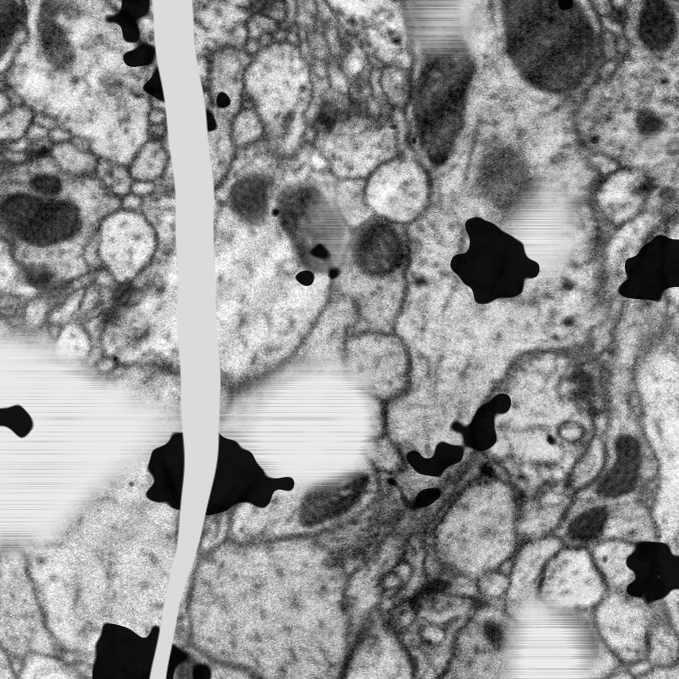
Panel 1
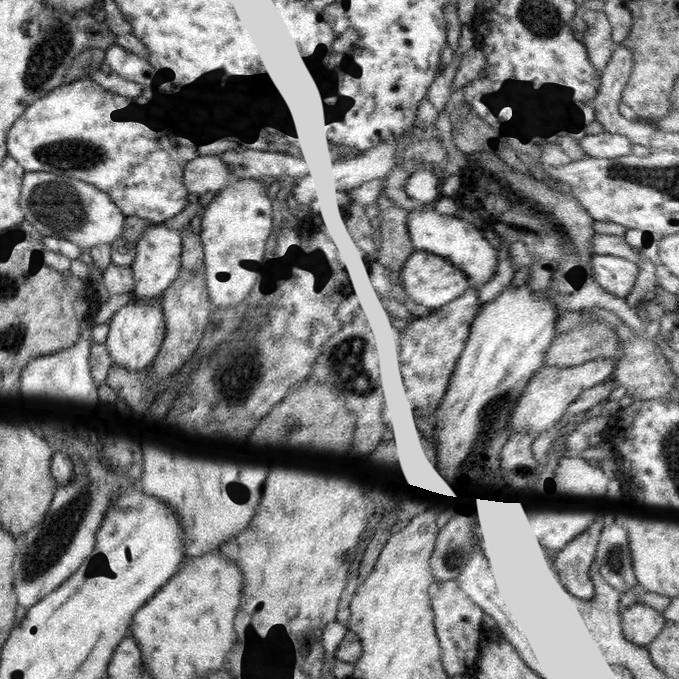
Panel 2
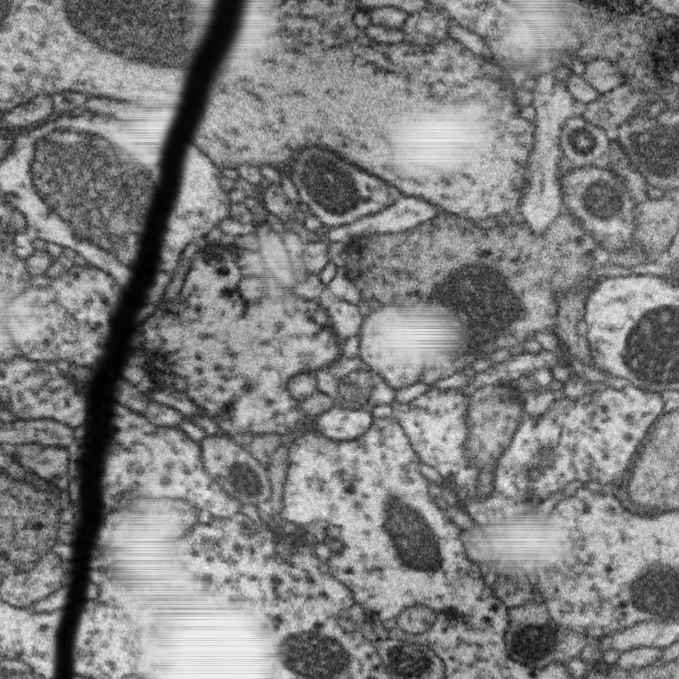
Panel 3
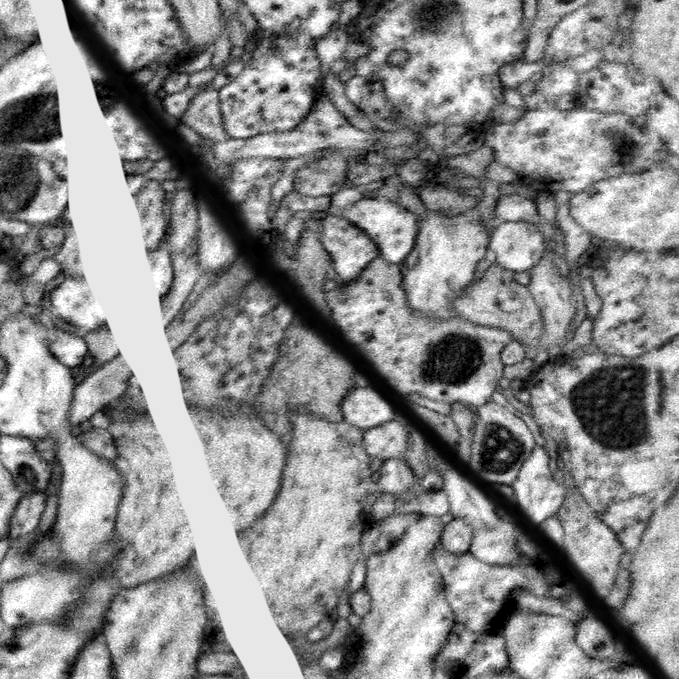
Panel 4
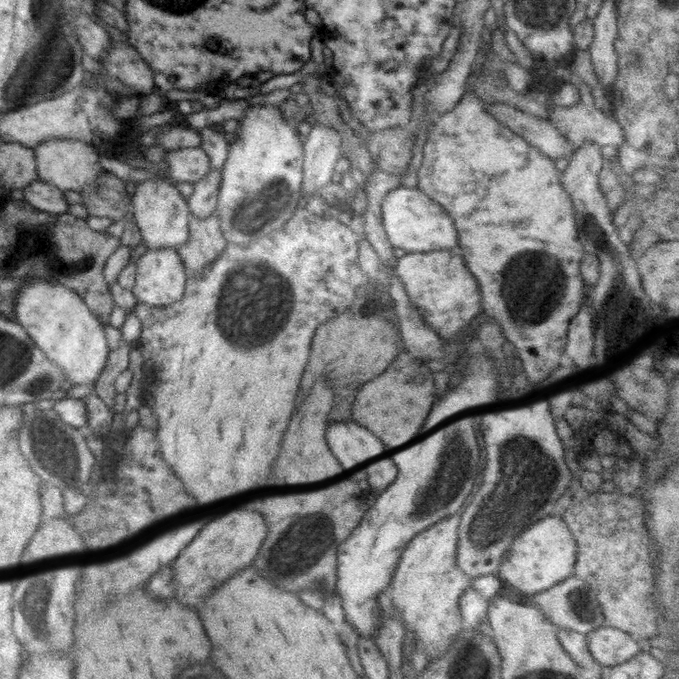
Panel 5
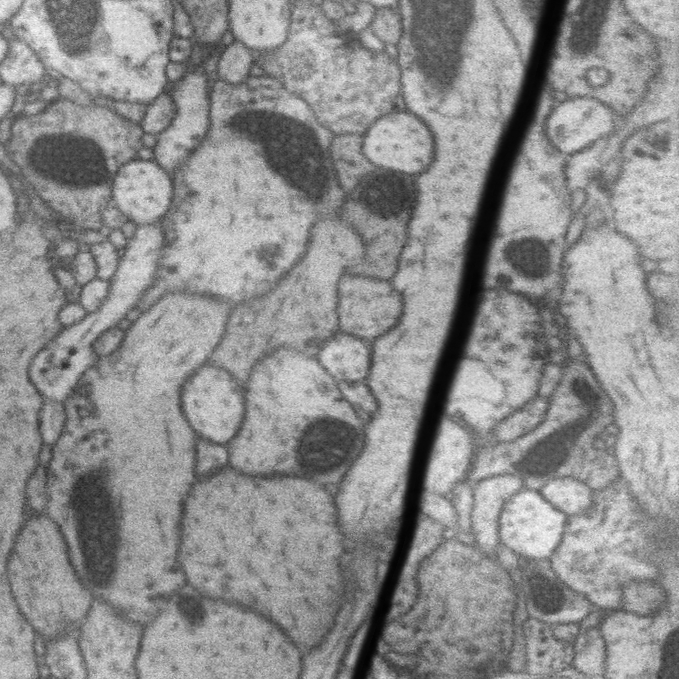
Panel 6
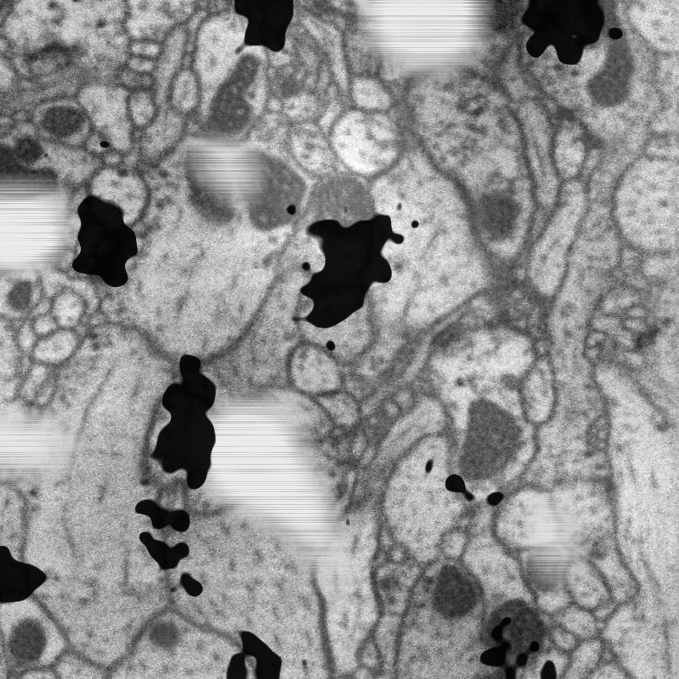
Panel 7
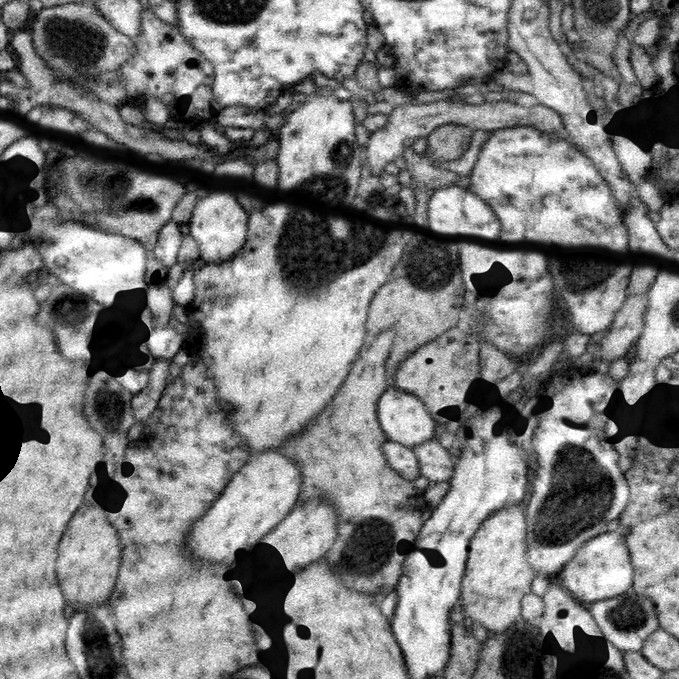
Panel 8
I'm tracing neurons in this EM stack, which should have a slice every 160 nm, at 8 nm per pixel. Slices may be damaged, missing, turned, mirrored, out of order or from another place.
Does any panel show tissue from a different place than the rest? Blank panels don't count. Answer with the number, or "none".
3

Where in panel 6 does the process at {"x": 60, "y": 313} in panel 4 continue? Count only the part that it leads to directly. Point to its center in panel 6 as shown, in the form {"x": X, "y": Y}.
{"x": 142, "y": 191}

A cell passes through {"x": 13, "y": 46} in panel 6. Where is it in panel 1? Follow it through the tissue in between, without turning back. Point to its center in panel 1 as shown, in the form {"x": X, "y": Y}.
{"x": 11, "y": 127}

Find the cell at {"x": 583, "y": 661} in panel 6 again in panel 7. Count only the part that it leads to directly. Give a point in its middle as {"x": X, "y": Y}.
{"x": 579, "y": 621}

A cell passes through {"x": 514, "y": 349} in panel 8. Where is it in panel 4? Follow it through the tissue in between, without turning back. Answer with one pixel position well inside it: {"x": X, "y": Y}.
{"x": 352, "y": 251}

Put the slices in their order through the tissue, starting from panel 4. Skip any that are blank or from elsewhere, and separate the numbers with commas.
4, 2, 5, 8, 7, 1, 6

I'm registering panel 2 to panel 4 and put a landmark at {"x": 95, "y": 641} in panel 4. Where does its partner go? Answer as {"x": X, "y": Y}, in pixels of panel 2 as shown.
{"x": 119, "y": 642}

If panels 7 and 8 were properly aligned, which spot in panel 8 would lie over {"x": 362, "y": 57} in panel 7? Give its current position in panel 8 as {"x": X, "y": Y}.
{"x": 453, "y": 127}

